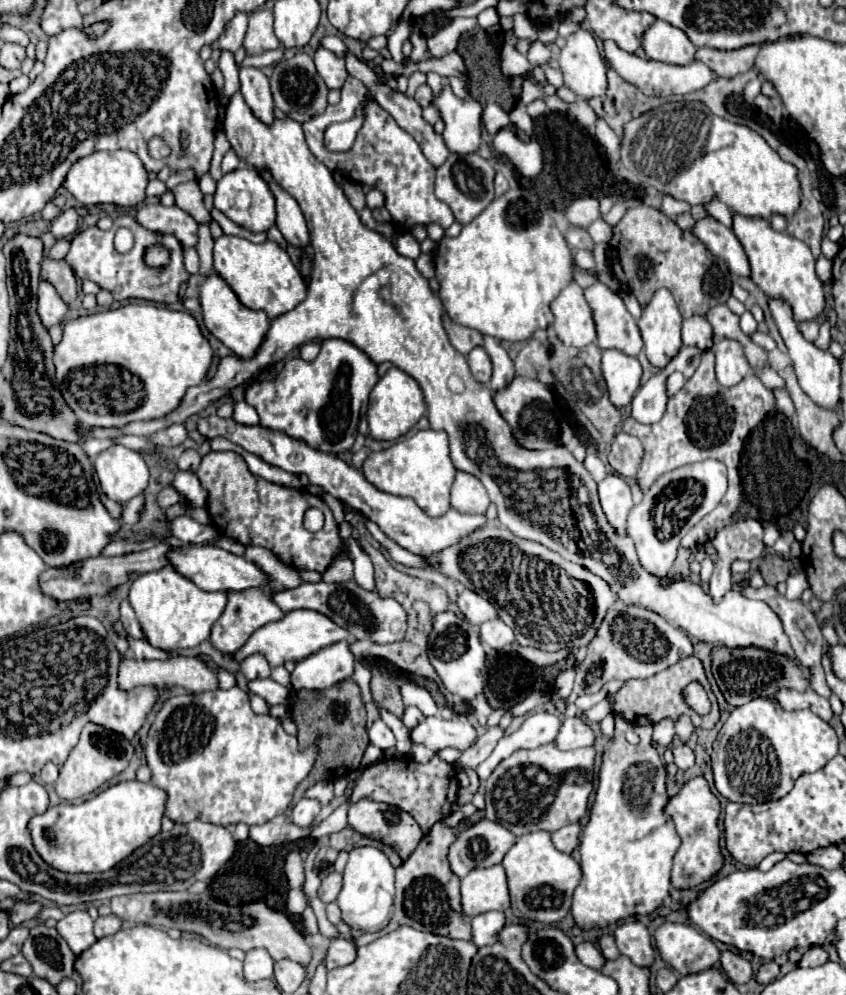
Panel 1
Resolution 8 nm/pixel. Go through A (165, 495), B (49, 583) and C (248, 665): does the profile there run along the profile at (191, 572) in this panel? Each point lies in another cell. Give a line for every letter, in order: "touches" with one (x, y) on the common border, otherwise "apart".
A: apart
B: touches (168, 553)
C: apart

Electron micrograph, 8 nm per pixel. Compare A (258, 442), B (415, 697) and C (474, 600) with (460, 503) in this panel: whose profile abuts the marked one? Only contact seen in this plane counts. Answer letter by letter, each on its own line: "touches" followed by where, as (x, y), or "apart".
A: touches (466, 513)
B: apart
C: apart

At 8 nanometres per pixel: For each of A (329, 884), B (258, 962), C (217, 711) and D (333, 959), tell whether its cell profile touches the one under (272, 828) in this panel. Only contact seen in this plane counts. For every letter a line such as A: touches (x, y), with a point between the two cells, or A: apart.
A: apart
B: apart
C: touches (269, 820)
D: apart

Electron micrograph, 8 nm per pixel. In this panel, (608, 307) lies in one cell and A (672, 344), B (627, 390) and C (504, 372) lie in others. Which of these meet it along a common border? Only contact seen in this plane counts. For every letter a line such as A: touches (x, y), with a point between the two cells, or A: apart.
A: touches (640, 335)
B: touches (620, 351)
C: apart

